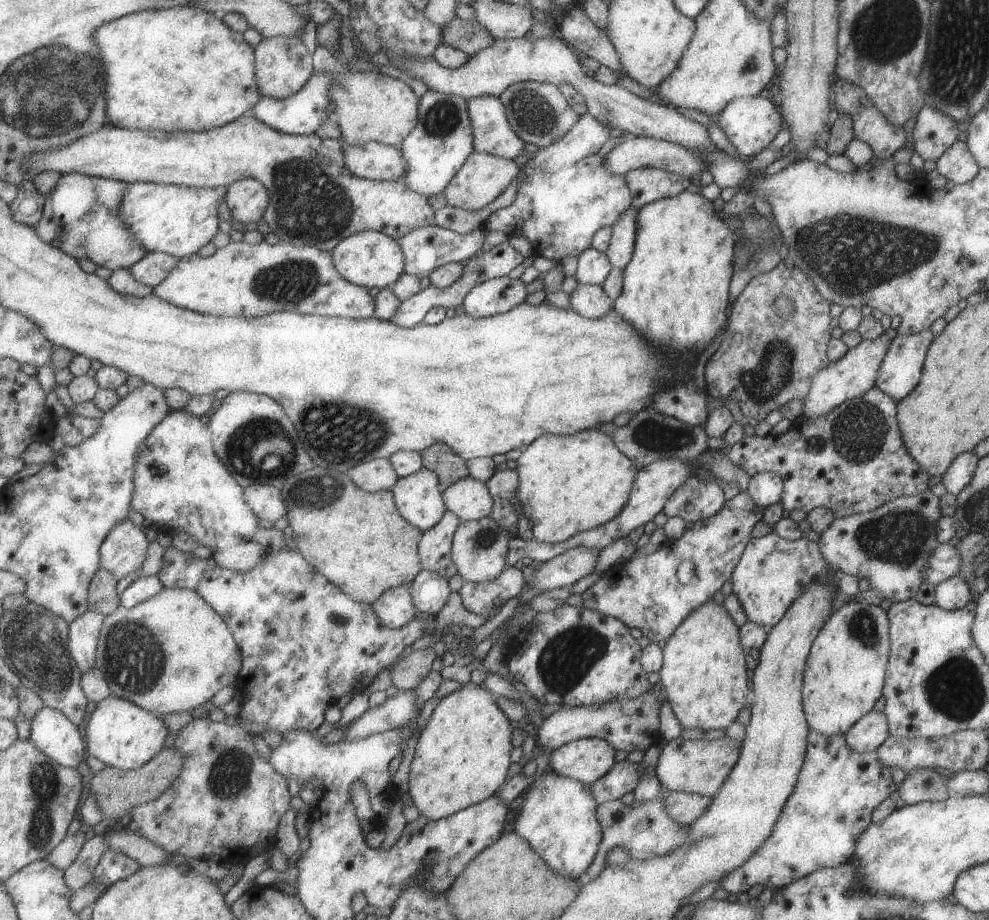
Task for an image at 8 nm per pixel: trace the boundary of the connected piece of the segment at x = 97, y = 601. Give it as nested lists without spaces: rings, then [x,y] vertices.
[[[102,566],[92,580],[88,596],[90,609],[102,612],[106,617],[112,615],[122,604],[117,584],[119,579],[115,573]]]

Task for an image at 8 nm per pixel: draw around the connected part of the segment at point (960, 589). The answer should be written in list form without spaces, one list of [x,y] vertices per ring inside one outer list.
[[[957,574],[946,578],[934,586],[934,603],[939,608],[954,611],[965,606],[971,594],[967,583]]]

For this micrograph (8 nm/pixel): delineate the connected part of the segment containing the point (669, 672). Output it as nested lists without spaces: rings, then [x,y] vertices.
[[[711,600],[694,608],[672,630],[662,648],[662,665],[658,670],[663,696],[666,696],[670,708],[680,726],[701,728],[701,730],[721,729],[736,720],[737,713],[745,706],[745,696],[749,686],[749,672],[744,661],[745,648],[738,639],[738,626],[722,604]]]

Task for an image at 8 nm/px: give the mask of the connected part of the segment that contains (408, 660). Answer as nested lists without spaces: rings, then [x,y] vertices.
[[[438,645],[427,649],[409,650],[392,668],[394,686],[402,691],[414,691],[432,671],[433,662],[439,655]]]

